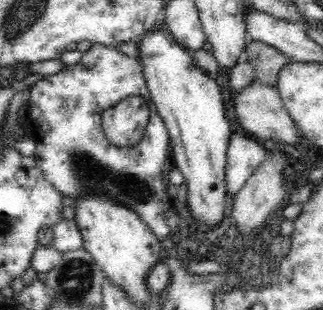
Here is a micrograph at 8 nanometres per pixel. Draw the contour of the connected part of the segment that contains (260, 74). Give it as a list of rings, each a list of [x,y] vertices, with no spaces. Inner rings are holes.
[[[248,39],[242,61],[253,66],[255,81],[267,86],[275,86],[279,71],[291,62],[291,59],[288,55],[262,41]]]

